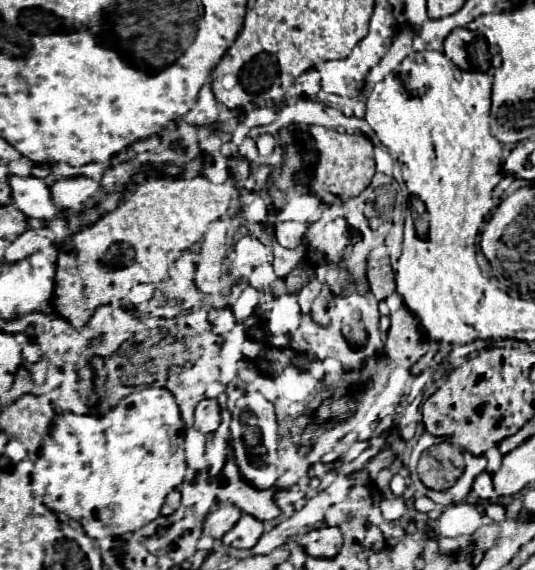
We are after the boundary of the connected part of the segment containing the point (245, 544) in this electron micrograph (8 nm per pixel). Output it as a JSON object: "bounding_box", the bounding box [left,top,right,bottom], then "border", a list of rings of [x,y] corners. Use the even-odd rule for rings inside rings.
{"bounding_box":[221,514,263,548],"border":[[[243,514],[241,520],[237,520],[237,524],[221,538],[223,546],[227,548],[251,548],[255,546],[255,542],[259,540],[259,536],[263,534],[263,526],[259,520]]]}

